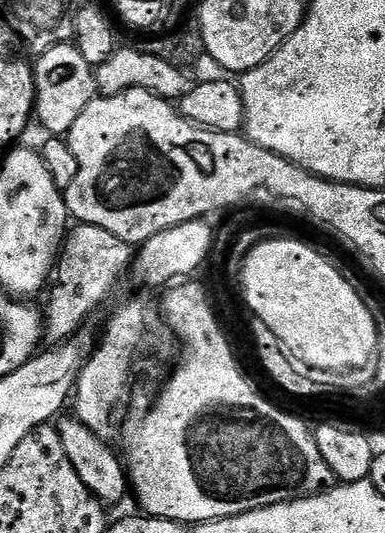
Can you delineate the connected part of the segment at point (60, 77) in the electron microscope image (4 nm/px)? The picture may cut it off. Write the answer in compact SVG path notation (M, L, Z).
M76 43L57 44L51 50L40 53L35 60L35 120L54 137L64 137L75 126L75 118L87 110L87 106L98 95L94 65L83 58Z

